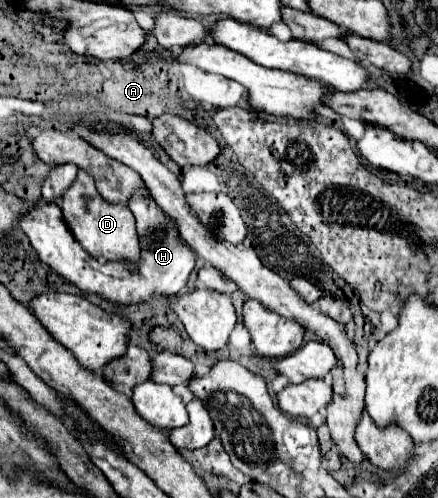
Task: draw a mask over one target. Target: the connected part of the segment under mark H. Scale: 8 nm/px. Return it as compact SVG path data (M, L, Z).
M148 188L136 190L128 200L128 208L136 216L136 232L140 240L140 268L136 268L136 272L128 272L128 264L100 264L96 258L88 256L68 230L56 202L46 204L44 200L38 200L24 216L20 216L20 228L30 238L30 244L40 254L40 260L84 292L98 294L116 304L146 302L154 294L164 298L182 292L196 266L196 252L188 248L188 244L180 238L176 224L172 224L172 220L164 216L164 210L152 200L152 196L148 196Z

